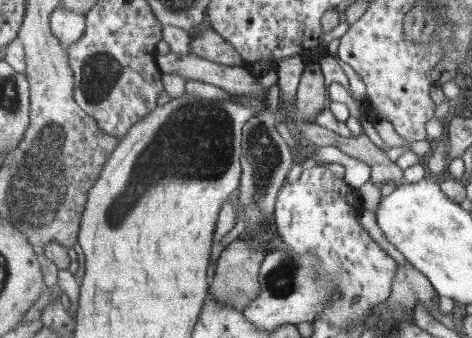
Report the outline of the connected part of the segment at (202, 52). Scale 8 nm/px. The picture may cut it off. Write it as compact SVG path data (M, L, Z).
M209 26L200 28L192 35L190 52L222 65L236 67L245 65L239 51L219 32Z

